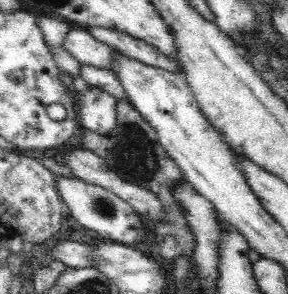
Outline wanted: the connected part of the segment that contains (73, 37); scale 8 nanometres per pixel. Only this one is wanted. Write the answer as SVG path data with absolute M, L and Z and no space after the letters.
M72 27L66 34L62 46L84 66L110 69L112 47L96 40L82 27Z

